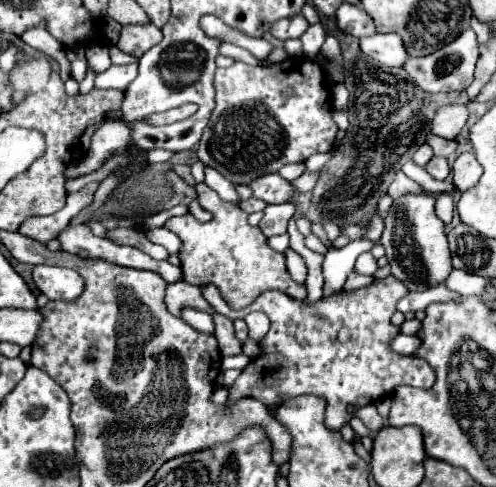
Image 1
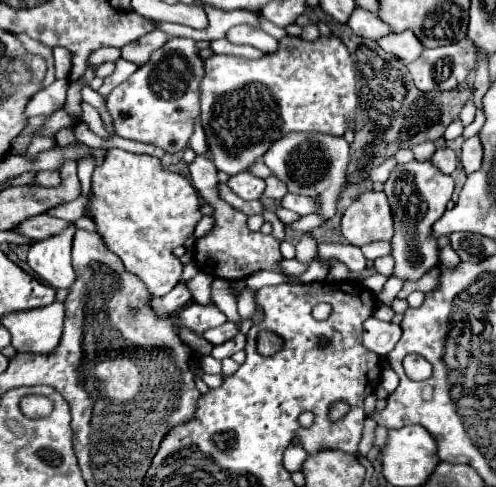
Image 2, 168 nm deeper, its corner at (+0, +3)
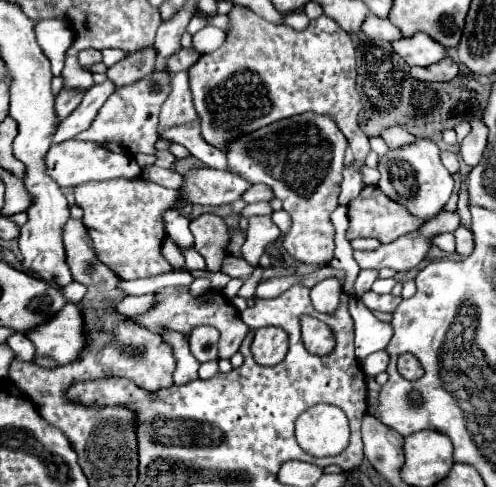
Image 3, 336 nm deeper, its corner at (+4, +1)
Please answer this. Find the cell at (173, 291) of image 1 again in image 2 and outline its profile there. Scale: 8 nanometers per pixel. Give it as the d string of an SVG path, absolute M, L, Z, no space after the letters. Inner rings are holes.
M110 149L104 159L104 165L98 165L94 169L90 215L98 227L98 233L104 237L108 249L122 259L126 269L146 283L148 291L154 297L164 297L180 281L182 263L178 257L172 255L172 249L182 245L186 237L194 233L198 221L202 219L198 207L200 199L190 181L180 173L166 171L160 165L160 159L156 157L136 155L122 149Z

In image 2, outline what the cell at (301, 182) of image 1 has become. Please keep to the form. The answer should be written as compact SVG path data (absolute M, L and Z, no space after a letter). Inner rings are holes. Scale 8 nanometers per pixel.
M274 175L266 179L266 191L264 191L264 195L266 195L266 197L282 199L286 193L288 193L288 187L286 187L280 179L276 179Z

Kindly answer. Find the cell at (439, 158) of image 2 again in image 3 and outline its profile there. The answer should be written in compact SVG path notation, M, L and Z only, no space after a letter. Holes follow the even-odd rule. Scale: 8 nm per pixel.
M442 151L442 163L452 175L460 171L460 157L454 151Z

